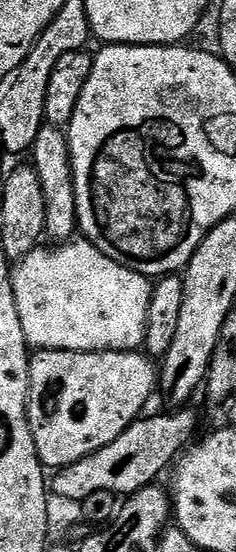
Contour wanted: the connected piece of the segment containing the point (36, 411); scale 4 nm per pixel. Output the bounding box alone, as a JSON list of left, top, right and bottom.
[27,351,157,469]

